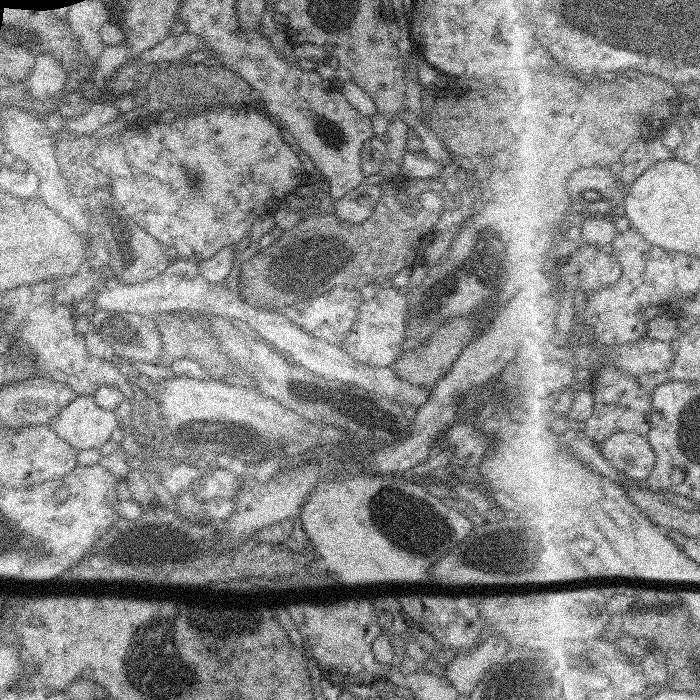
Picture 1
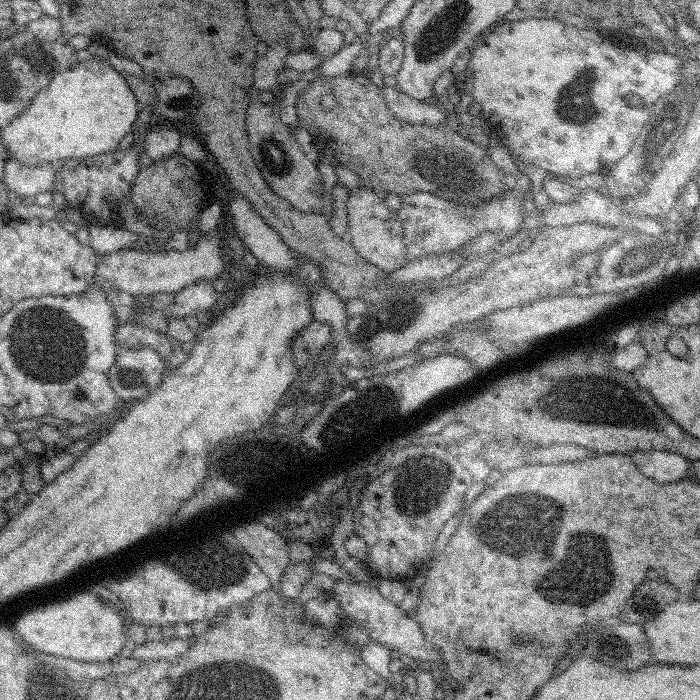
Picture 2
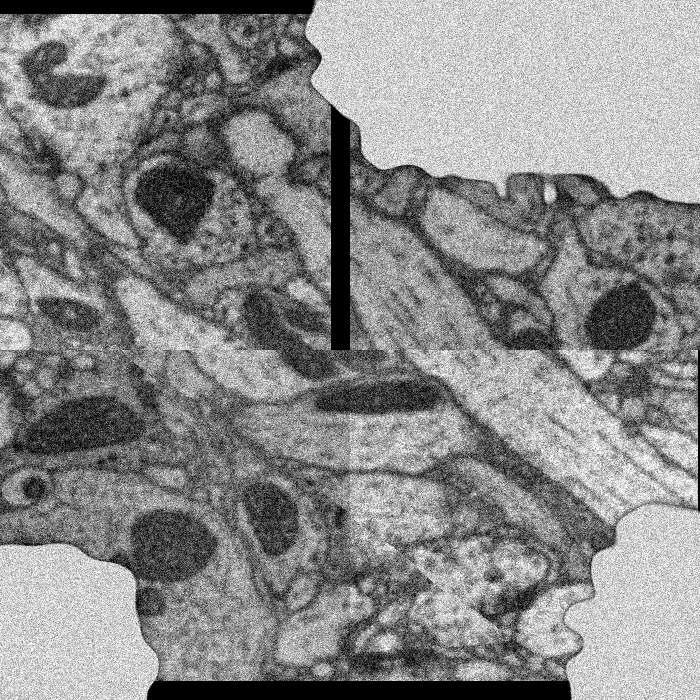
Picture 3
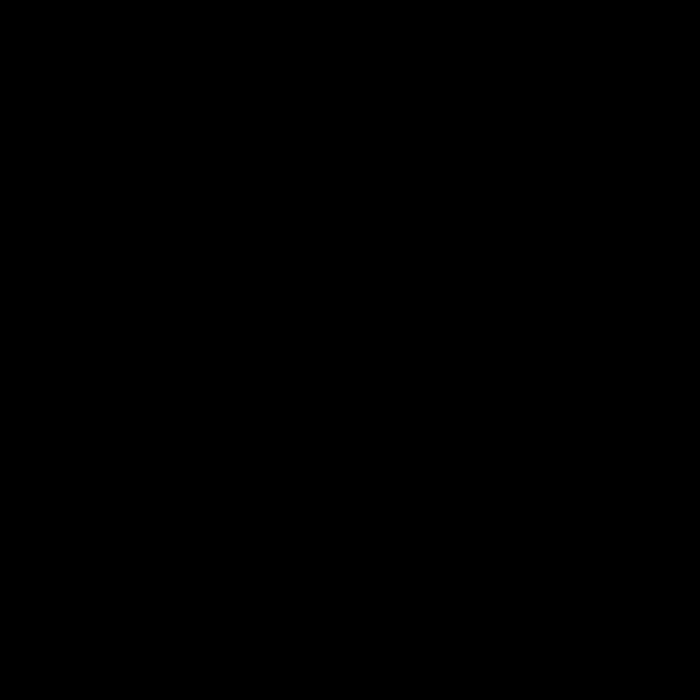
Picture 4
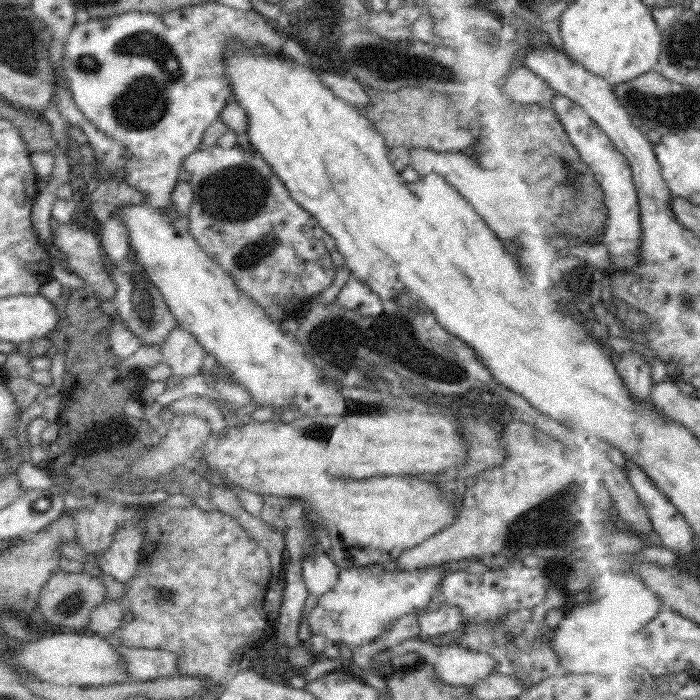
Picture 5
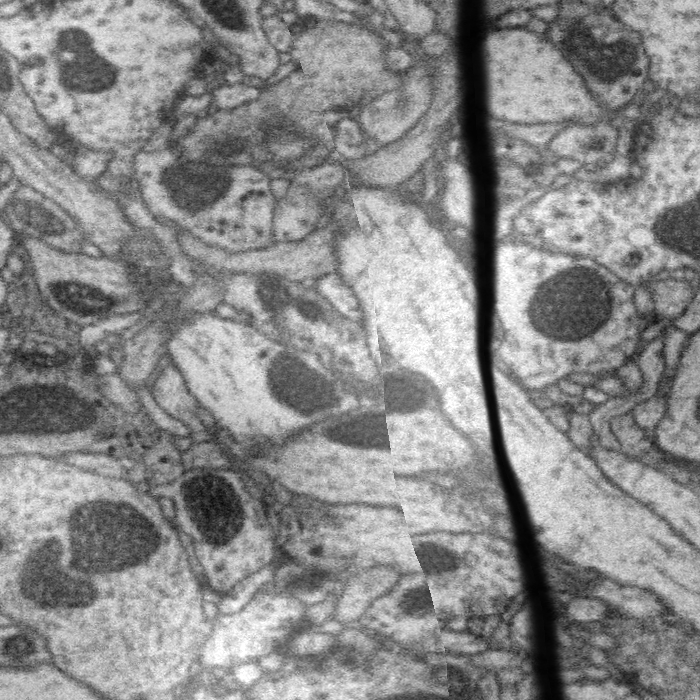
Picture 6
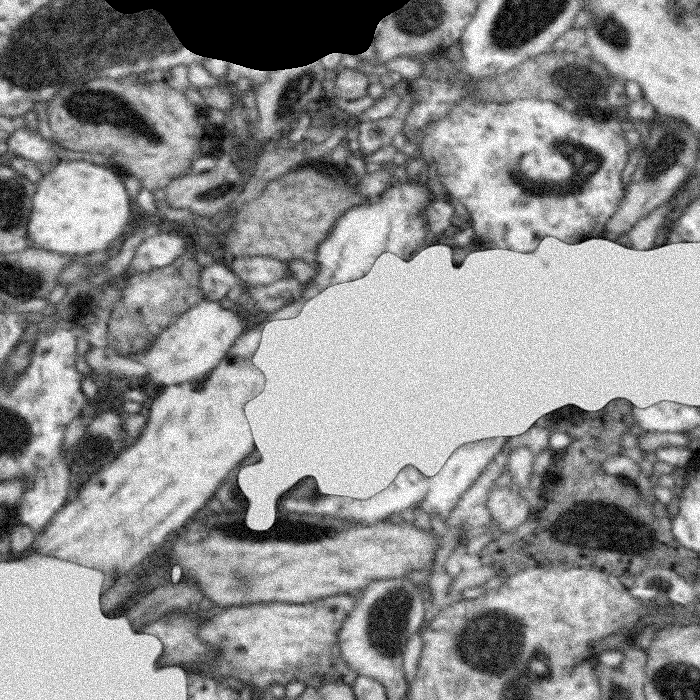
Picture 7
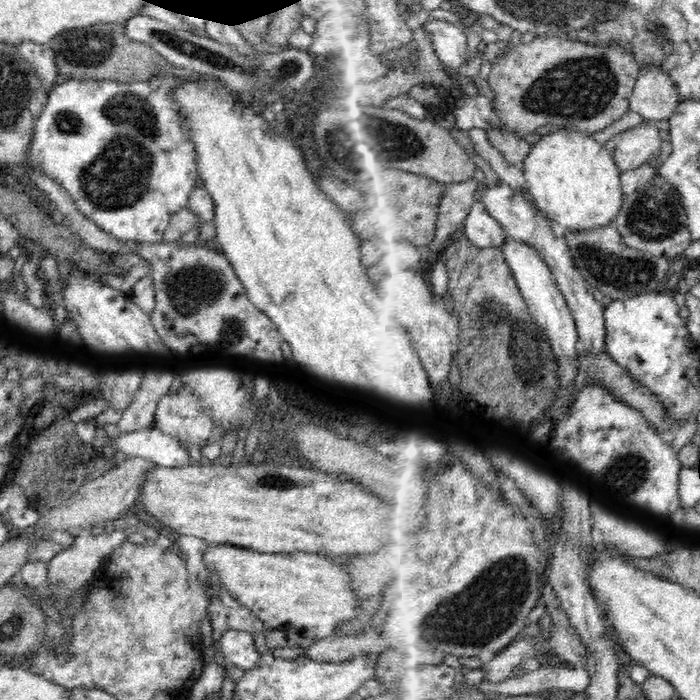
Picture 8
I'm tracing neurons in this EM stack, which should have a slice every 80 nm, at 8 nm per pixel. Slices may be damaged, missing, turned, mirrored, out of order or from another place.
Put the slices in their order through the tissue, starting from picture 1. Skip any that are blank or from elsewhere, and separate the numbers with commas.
1, 2, 6, 3, 7, 5, 8

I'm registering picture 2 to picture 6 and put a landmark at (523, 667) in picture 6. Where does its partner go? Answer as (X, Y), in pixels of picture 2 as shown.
(120, 676)

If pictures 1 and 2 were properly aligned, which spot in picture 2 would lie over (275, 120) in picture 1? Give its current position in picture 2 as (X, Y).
(488, 29)

